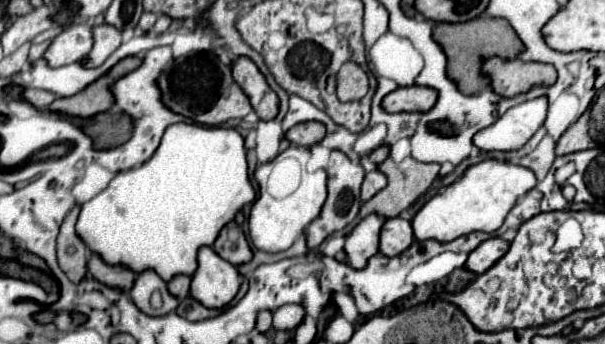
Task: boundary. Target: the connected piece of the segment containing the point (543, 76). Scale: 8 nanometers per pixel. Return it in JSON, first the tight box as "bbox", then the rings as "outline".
{"bbox":[483,59,557,97],"outline":[[[487,59],[483,73],[491,77],[491,89],[501,97],[515,97],[531,91],[535,85],[555,85],[557,71],[545,63],[523,63],[521,59]]]}

